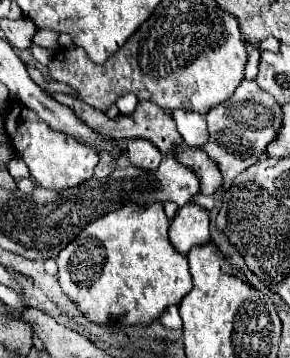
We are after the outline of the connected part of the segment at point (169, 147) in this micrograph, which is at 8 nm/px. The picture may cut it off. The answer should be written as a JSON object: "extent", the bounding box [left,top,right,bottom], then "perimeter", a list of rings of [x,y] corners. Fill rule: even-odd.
{"extent":[54,93,182,155],"perimeter":[[[58,93],[54,95],[54,99],[66,107],[70,107],[78,119],[82,119],[86,125],[90,125],[90,129],[102,133],[102,135],[110,135],[110,137],[116,137],[116,139],[136,139],[136,137],[142,137],[142,139],[148,139],[152,141],[164,155],[174,155],[178,145],[182,145],[182,135],[178,133],[176,125],[174,125],[174,119],[170,113],[166,113],[162,107],[154,105],[152,101],[140,101],[136,111],[130,113],[130,115],[118,115],[114,119],[108,119],[104,113],[96,111],[96,109],[90,109],[88,105],[84,105],[82,101],[78,101],[76,97],[72,95],[64,95],[64,93]]]}

